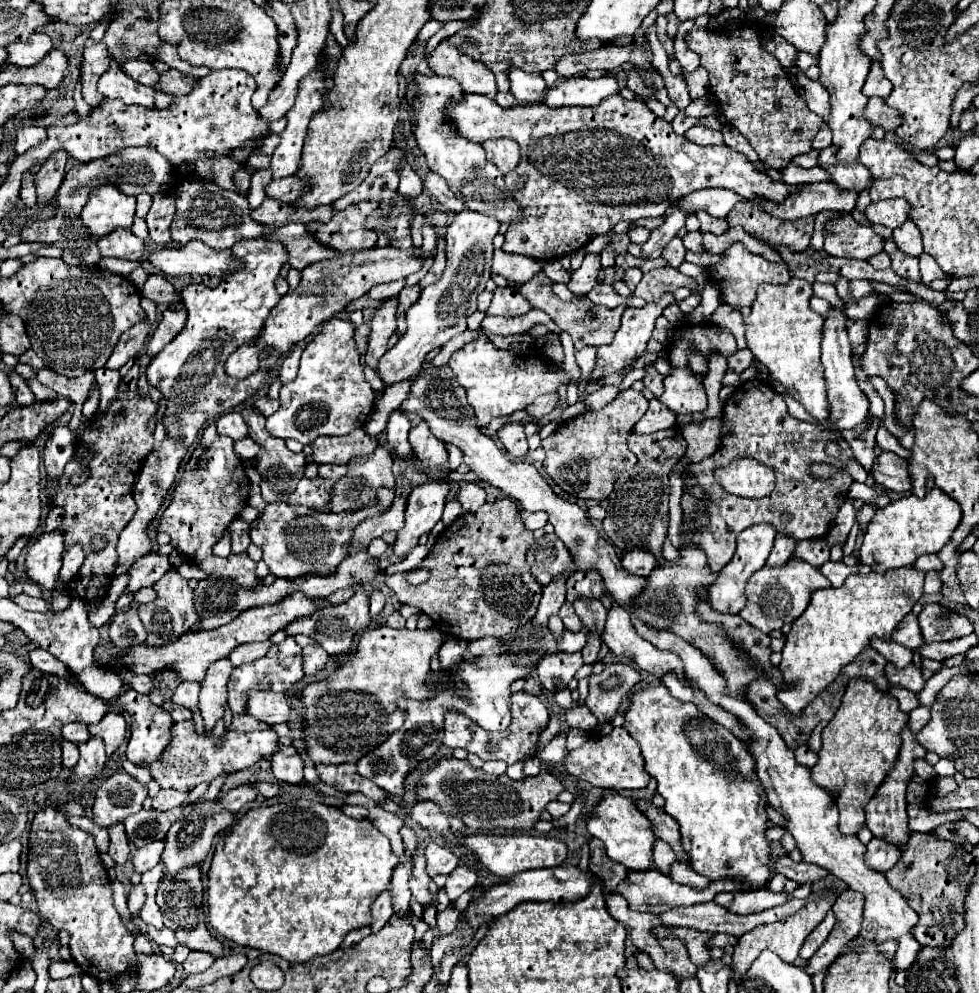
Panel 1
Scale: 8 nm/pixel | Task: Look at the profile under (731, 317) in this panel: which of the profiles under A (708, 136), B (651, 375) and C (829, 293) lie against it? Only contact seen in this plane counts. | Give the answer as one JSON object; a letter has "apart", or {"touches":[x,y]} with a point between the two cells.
{"A":"apart","B":"apart","C":"apart"}

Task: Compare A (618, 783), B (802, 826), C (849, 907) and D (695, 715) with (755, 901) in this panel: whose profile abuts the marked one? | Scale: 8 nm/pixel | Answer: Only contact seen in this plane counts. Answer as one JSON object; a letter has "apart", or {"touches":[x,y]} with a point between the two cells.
{"A":"apart","B":"apart","C":"apart","D":{"touches":[755,888]}}

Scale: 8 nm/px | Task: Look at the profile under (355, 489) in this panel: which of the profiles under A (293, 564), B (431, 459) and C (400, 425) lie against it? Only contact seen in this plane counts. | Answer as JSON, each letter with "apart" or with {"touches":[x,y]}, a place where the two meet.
{"A":{"touches":[366,503]},"B":"apart","C":{"touches":[391,450]}}

